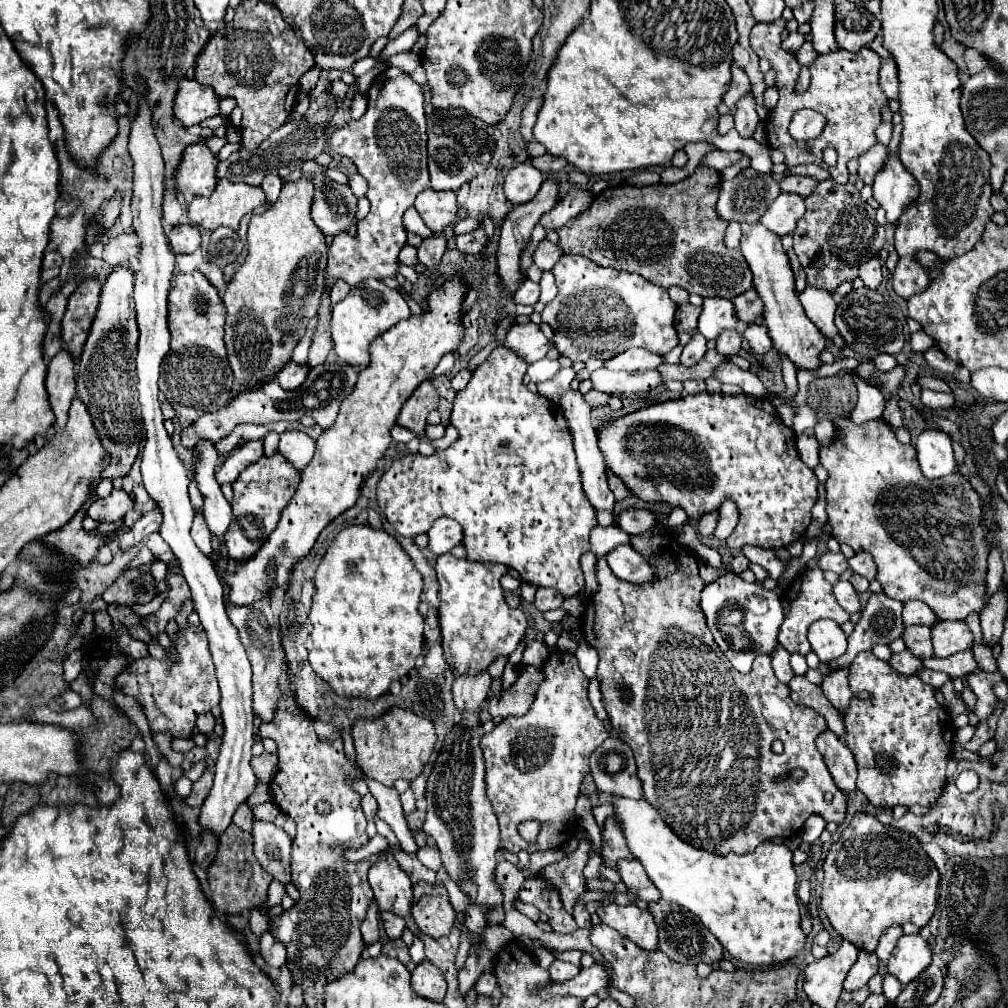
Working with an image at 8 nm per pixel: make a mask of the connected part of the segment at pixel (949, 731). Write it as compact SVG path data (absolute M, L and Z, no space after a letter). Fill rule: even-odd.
M859 652L851 664L851 690L853 698L845 712L847 736L845 742L855 754L857 760L857 788L869 798L869 802L877 808L893 808L893 806L913 806L913 804L929 804L935 802L945 786L945 766L953 748L953 720L949 712L937 704L935 688L921 682L917 676L905 676L895 672L885 660L873 656L873 652ZM859 692L867 692L871 698L857 698Z

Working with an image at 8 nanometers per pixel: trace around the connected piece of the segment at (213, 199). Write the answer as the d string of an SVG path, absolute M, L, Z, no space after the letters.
M219 180L211 196L195 196L187 214L191 224L217 230L221 226L239 228L239 222L245 214L251 214L255 208L265 204L265 192L257 186L247 186L243 182L235 184L229 180Z

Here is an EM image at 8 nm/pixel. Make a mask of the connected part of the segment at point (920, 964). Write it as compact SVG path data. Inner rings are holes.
M903 934L887 962L889 974L897 976L901 984L907 984L931 964L931 956L929 942L921 934Z

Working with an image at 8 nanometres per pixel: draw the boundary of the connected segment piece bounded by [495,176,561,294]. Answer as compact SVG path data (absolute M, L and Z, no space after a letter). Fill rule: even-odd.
M547 176L545 178L545 182L543 182L543 186L541 186L541 190L539 190L539 194L531 200L531 202L527 202L527 204L523 204L523 206L515 206L509 214L507 214L507 218L503 220L503 226L501 226L501 238L499 238L499 250L497 250L497 270L499 270L499 276L503 278L501 280L501 284L503 284L503 288L505 290L509 290L511 294L519 288L519 284L523 282L523 274L521 274L521 270L519 270L519 256L521 256L521 252L523 252L523 248L527 246L527 242L529 242L529 238L531 238L531 230L535 228L535 224L537 224L537 220L545 214L545 212L549 212L557 202L559 202L559 182L553 178L553 176Z

